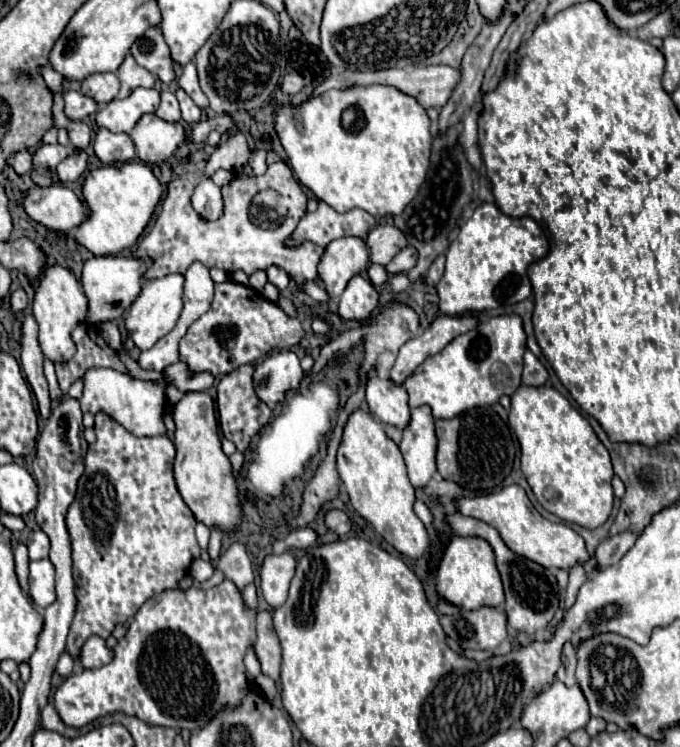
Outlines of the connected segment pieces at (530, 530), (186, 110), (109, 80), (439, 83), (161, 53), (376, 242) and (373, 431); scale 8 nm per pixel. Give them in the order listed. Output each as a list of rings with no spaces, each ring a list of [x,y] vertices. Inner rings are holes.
[[[509,485],[509,487],[503,487],[499,493],[487,493],[481,497],[465,497],[465,499],[457,501],[455,507],[463,515],[469,515],[469,517],[475,517],[475,519],[481,519],[481,521],[493,525],[499,531],[505,545],[513,553],[517,553],[525,559],[533,559],[537,565],[541,565],[545,569],[555,567],[555,569],[569,571],[575,565],[583,565],[591,557],[585,549],[583,537],[565,523],[553,523],[553,521],[541,517],[519,485]]]
[[[177,89],[177,99],[179,99],[179,105],[181,105],[181,113],[183,113],[183,121],[185,123],[199,123],[201,119],[201,109],[189,99],[189,95],[185,95],[185,91]]]
[[[95,73],[81,81],[81,93],[91,97],[99,107],[105,107],[119,93],[119,79],[115,73]]]
[[[437,65],[437,67],[405,67],[405,69],[387,69],[387,71],[371,71],[371,73],[337,73],[331,75],[329,79],[325,79],[323,83],[319,83],[311,97],[319,97],[321,93],[329,91],[329,89],[349,89],[349,87],[367,87],[367,85],[391,85],[395,89],[399,89],[405,95],[411,95],[413,99],[417,99],[417,103],[425,109],[429,107],[443,107],[453,91],[453,87],[459,81],[459,69],[447,67],[447,65]]]
[[[149,27],[133,45],[131,45],[131,55],[135,61],[151,71],[155,77],[159,77],[163,83],[169,83],[175,73],[173,73],[173,61],[169,55],[169,47],[159,31],[159,27]]]
[[[391,223],[373,227],[373,231],[369,231],[365,241],[369,247],[369,259],[377,265],[387,265],[401,249],[407,247],[403,231]]]
[[[355,409],[343,427],[343,437],[337,451],[337,471],[353,509],[367,519],[387,543],[411,559],[425,553],[429,539],[421,519],[413,513],[415,489],[409,483],[401,451],[385,433],[383,423],[367,409]]]

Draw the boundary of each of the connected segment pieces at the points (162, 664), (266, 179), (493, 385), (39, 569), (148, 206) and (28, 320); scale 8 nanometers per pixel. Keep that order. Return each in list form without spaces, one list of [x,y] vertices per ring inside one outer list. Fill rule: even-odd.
[[[227,579],[209,591],[197,587],[189,587],[187,591],[163,591],[161,595],[145,601],[137,611],[127,635],[113,649],[115,659],[109,665],[101,669],[77,671],[65,679],[61,687],[57,687],[53,695],[55,711],[69,727],[83,727],[97,717],[123,711],[125,715],[135,715],[153,725],[197,731],[197,727],[205,725],[217,713],[217,707],[237,703],[245,685],[251,681],[243,665],[243,655],[255,641],[253,619],[255,611],[245,609],[241,593]]]
[[[277,161],[267,167],[267,173],[261,177],[249,177],[247,167],[243,167],[235,181],[227,187],[222,187],[222,197],[225,199],[225,215],[217,223],[205,223],[191,207],[191,196],[194,186],[185,177],[173,179],[167,187],[167,197],[163,199],[161,213],[153,225],[153,229],[139,241],[137,245],[137,257],[143,259],[145,255],[153,259],[153,265],[145,271],[145,279],[157,279],[165,277],[169,273],[185,273],[185,269],[193,261],[201,261],[205,267],[217,267],[229,273],[243,271],[247,275],[255,273],[257,269],[269,269],[273,263],[289,273],[289,277],[297,283],[299,291],[303,291],[305,281],[313,281],[321,285],[317,265],[321,261],[321,255],[325,253],[323,247],[303,241],[301,245],[287,245],[285,241],[295,231],[297,223],[307,213],[307,195],[303,193],[299,181],[293,177],[293,171],[287,167],[287,163]],[[261,189],[275,189],[279,195],[283,195],[283,203],[287,205],[289,213],[283,221],[283,225],[275,229],[261,229],[251,225],[249,219],[249,203]]]
[[[499,315],[479,323],[477,329],[459,335],[453,339],[443,351],[427,357],[403,383],[409,393],[409,407],[429,405],[433,409],[433,419],[453,419],[455,415],[473,409],[487,407],[499,401],[501,395],[513,395],[521,387],[521,371],[523,371],[523,353],[525,353],[525,331],[523,323],[517,315]]]
[[[49,559],[29,563],[29,595],[39,609],[51,605],[55,597],[55,567]]]
[[[141,161],[111,163],[89,171],[83,181],[83,199],[87,205],[87,217],[79,225],[75,239],[87,247],[93,255],[113,255],[119,253],[139,239],[147,227],[155,205],[161,199],[161,185],[153,175],[151,167]]]
[[[23,313],[21,319],[21,367],[25,371],[25,377],[35,393],[37,399],[37,407],[43,419],[49,417],[49,407],[51,407],[51,399],[49,399],[49,391],[47,391],[47,379],[43,373],[43,351],[39,345],[39,329],[37,329],[37,321],[31,313]]]

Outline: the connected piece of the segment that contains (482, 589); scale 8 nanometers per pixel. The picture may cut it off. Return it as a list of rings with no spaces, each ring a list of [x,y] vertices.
[[[453,537],[443,553],[437,569],[437,593],[461,609],[477,609],[483,605],[497,607],[505,601],[495,555],[491,545],[481,537]]]

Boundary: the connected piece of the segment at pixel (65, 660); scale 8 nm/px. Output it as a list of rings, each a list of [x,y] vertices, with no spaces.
[[[63,653],[61,659],[59,659],[59,663],[57,663],[57,667],[55,667],[55,673],[57,673],[59,677],[69,677],[69,675],[73,673],[73,667],[75,667],[73,657],[71,657],[69,653]]]

